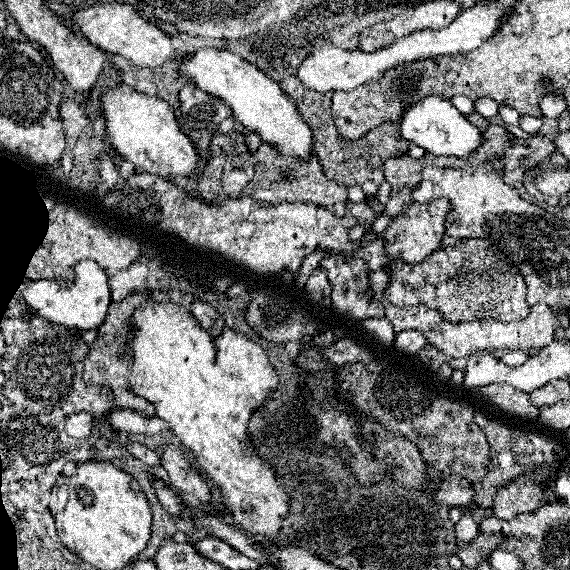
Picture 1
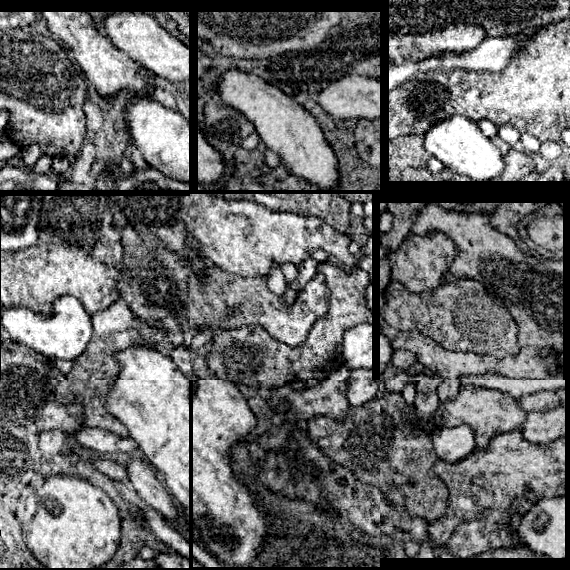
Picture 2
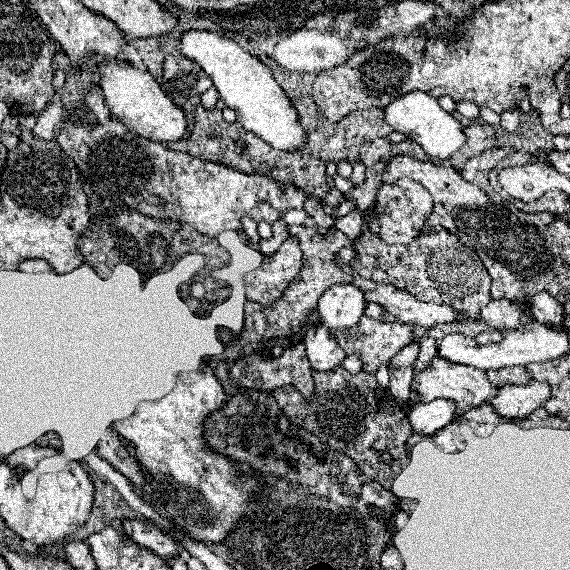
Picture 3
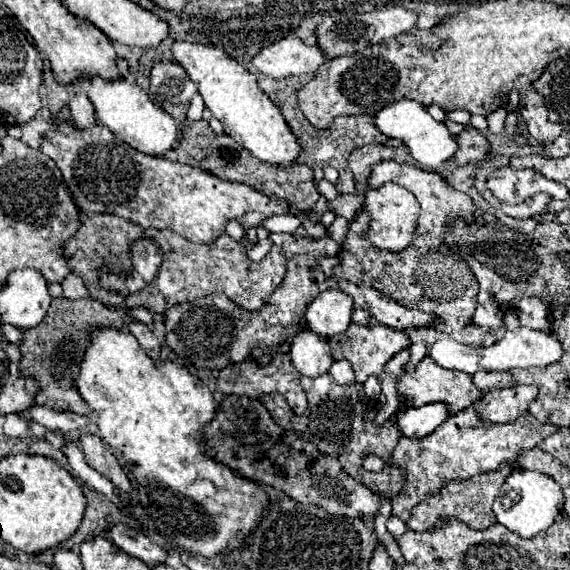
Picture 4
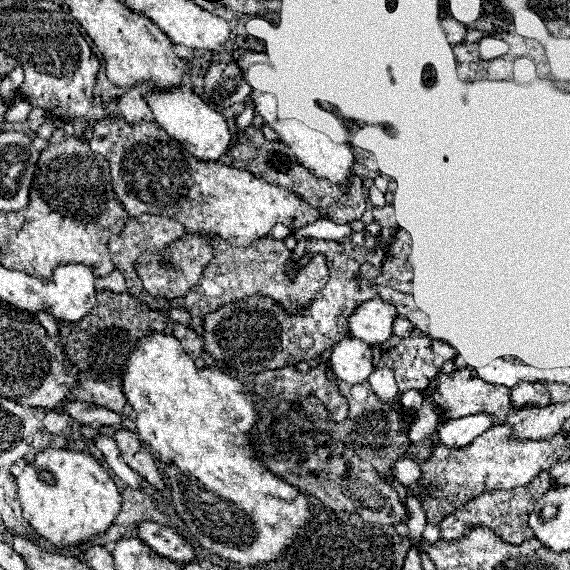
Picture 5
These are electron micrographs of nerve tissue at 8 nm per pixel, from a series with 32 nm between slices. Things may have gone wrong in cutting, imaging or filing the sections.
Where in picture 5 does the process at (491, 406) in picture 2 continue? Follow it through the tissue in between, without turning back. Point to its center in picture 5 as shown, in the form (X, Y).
(458, 396)

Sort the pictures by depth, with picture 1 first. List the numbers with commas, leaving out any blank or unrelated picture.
1, 2, 3, 4, 5

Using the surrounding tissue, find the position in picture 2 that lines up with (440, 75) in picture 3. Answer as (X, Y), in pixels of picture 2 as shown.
(484, 102)

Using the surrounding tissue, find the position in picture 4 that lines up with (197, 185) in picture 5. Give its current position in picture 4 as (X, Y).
(149, 184)

